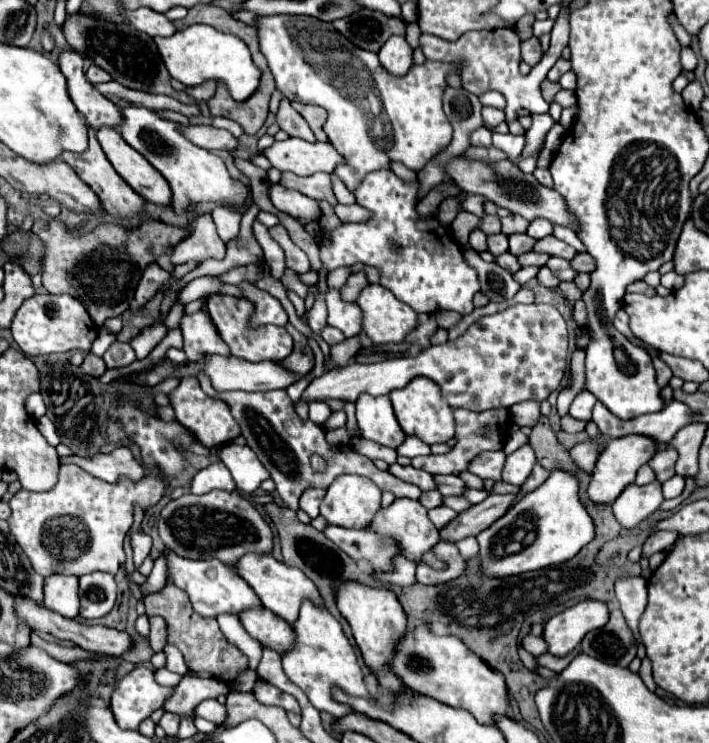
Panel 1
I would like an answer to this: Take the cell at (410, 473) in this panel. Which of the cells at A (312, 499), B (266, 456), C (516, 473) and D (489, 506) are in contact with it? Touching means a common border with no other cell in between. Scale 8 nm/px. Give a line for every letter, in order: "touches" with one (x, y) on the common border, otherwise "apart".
A: apart
B: touches (404, 480)
C: apart
D: apart

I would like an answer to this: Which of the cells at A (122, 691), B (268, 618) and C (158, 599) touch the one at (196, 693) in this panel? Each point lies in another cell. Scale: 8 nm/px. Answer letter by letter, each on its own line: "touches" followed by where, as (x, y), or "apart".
A: touches (169, 697)
B: apart
C: touches (219, 680)

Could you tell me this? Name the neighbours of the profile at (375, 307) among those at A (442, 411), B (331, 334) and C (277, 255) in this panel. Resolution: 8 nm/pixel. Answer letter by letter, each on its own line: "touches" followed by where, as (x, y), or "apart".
A: apart
B: apart
C: apart

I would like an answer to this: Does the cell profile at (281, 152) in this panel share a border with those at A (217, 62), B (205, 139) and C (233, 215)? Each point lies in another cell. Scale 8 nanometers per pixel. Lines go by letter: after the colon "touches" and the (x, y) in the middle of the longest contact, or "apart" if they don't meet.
A: apart
B: apart
C: apart

